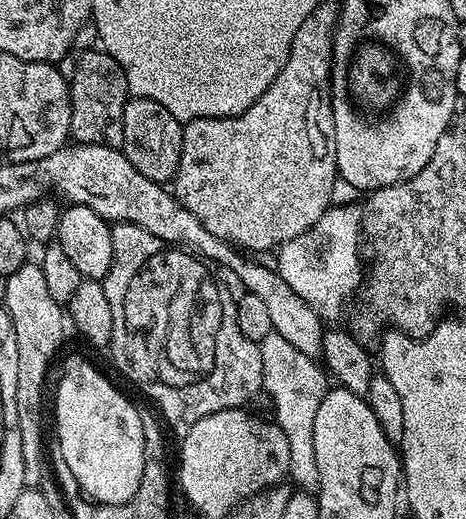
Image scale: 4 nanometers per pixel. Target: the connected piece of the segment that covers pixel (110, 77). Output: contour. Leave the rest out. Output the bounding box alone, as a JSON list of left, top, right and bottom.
[69,48,129,147]

